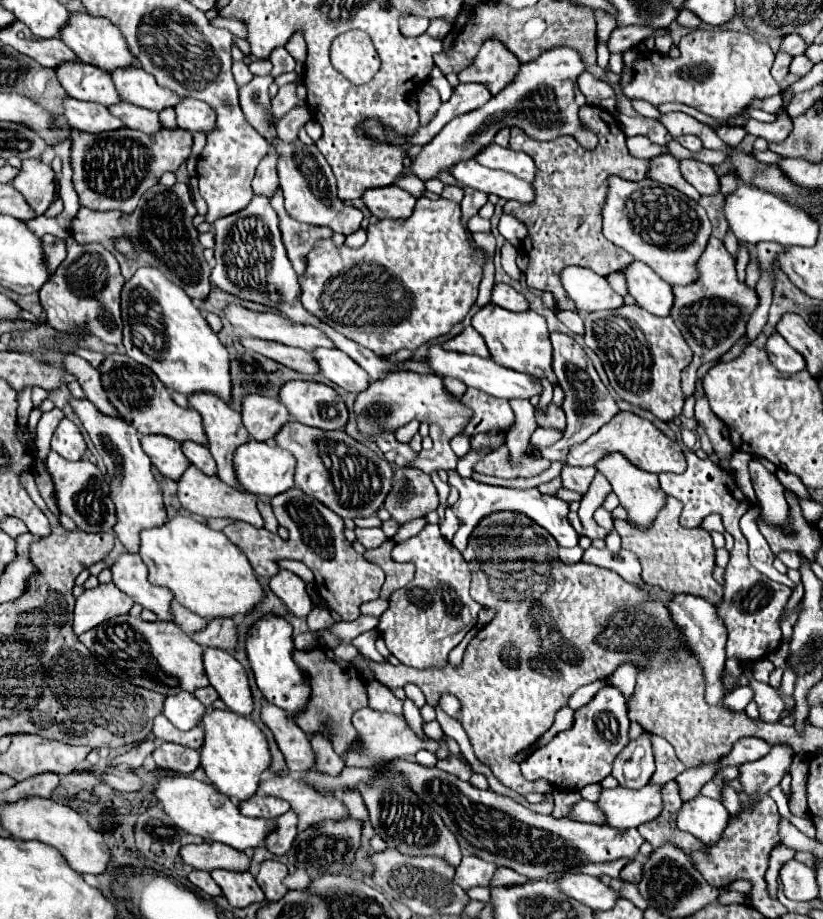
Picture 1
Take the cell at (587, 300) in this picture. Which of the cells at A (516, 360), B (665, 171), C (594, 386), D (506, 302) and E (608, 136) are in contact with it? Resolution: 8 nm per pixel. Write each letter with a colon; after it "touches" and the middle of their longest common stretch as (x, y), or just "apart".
A: apart
B: apart
C: apart
D: apart
E: touches (564, 288)

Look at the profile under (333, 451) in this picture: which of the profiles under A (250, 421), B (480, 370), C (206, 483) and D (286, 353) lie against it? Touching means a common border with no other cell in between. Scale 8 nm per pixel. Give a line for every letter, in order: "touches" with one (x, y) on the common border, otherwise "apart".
A: touches (280, 430)
B: apart
C: apart
D: apart

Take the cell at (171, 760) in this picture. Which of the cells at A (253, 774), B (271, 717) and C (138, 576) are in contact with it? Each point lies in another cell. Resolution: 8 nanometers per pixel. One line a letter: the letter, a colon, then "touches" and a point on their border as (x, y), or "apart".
A: touches (200, 758)
B: apart
C: apart

